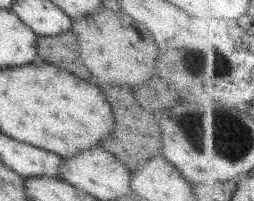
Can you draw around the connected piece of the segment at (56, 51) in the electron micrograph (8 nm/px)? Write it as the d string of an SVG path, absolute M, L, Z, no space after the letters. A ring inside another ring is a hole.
M70 30L56 36L39 35L34 62L60 67L76 78L90 78L90 72L80 60L77 38Z

